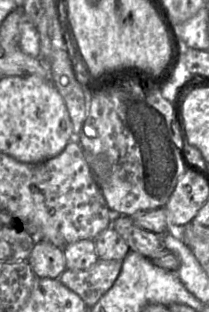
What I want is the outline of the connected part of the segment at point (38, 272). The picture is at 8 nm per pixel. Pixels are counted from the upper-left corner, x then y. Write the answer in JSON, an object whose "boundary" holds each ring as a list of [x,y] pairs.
{"boundary":[[[36,239],[26,261],[37,278],[58,279],[66,270],[63,248],[43,239]]]}

